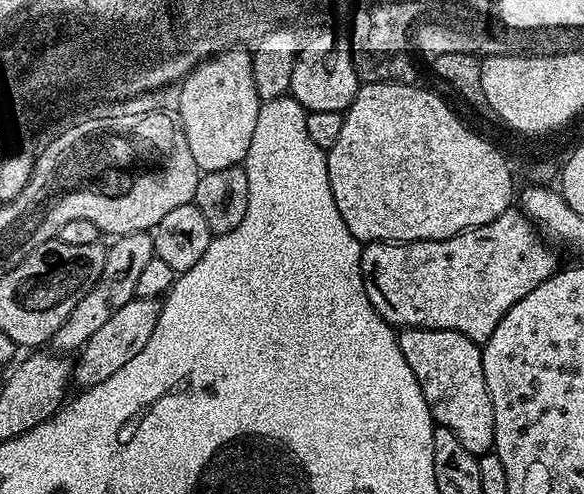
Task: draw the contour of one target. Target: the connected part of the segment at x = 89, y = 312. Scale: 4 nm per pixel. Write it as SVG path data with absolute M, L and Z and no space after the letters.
M139 231L113 238L106 247L102 277L96 282L94 289L90 289L90 293L86 293L86 297L78 301L74 313L70 313L70 317L60 326L58 333L54 333L50 341L51 346L56 346L53 348L60 353L79 352L86 345L86 341L90 341L90 337L94 337L94 333L98 333L98 329L102 329L102 325L106 325L106 321L110 321L110 317L114 317L114 313L122 309L122 305L136 298L138 276L152 258L154 252L149 232Z

